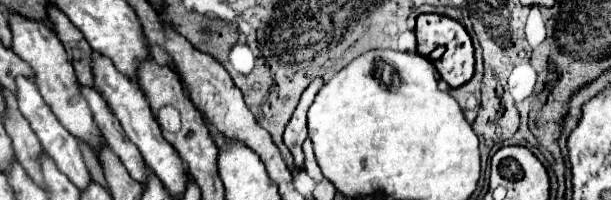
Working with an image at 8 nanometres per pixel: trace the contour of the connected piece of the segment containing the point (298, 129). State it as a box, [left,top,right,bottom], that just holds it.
[284,77,324,167]

